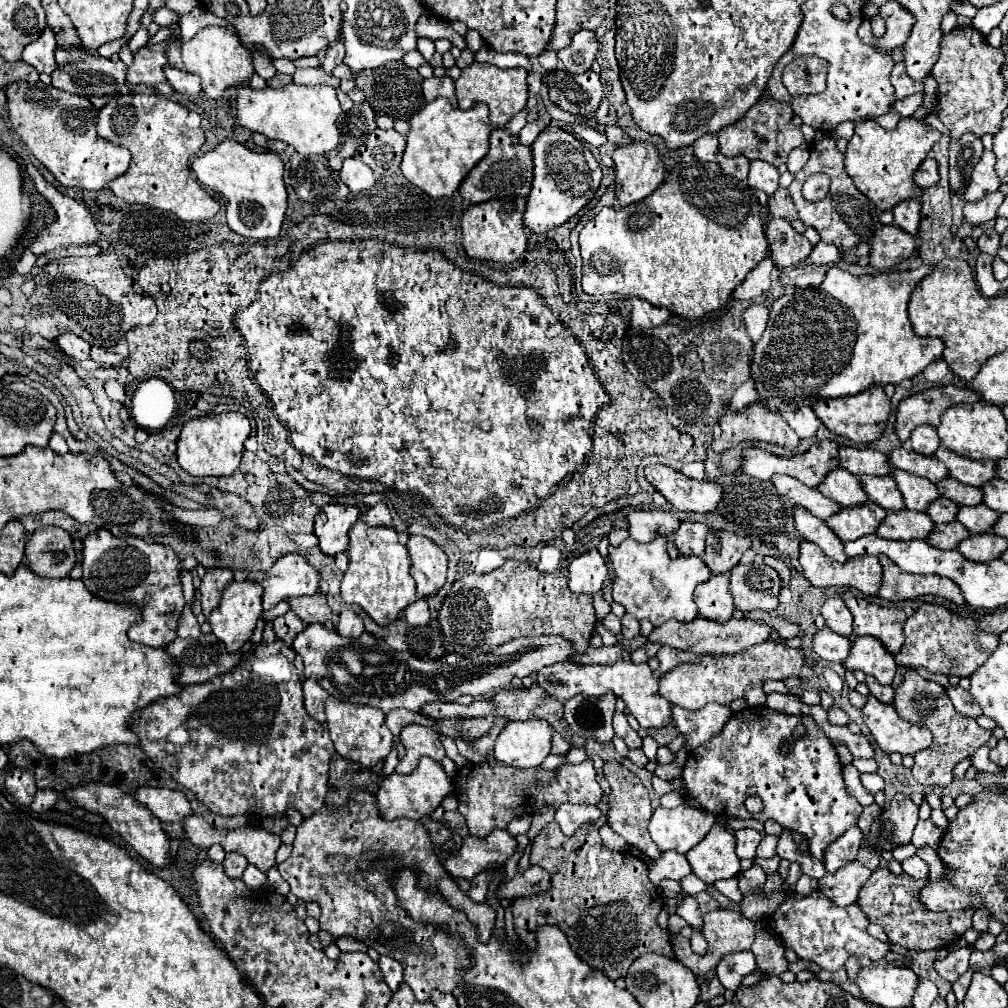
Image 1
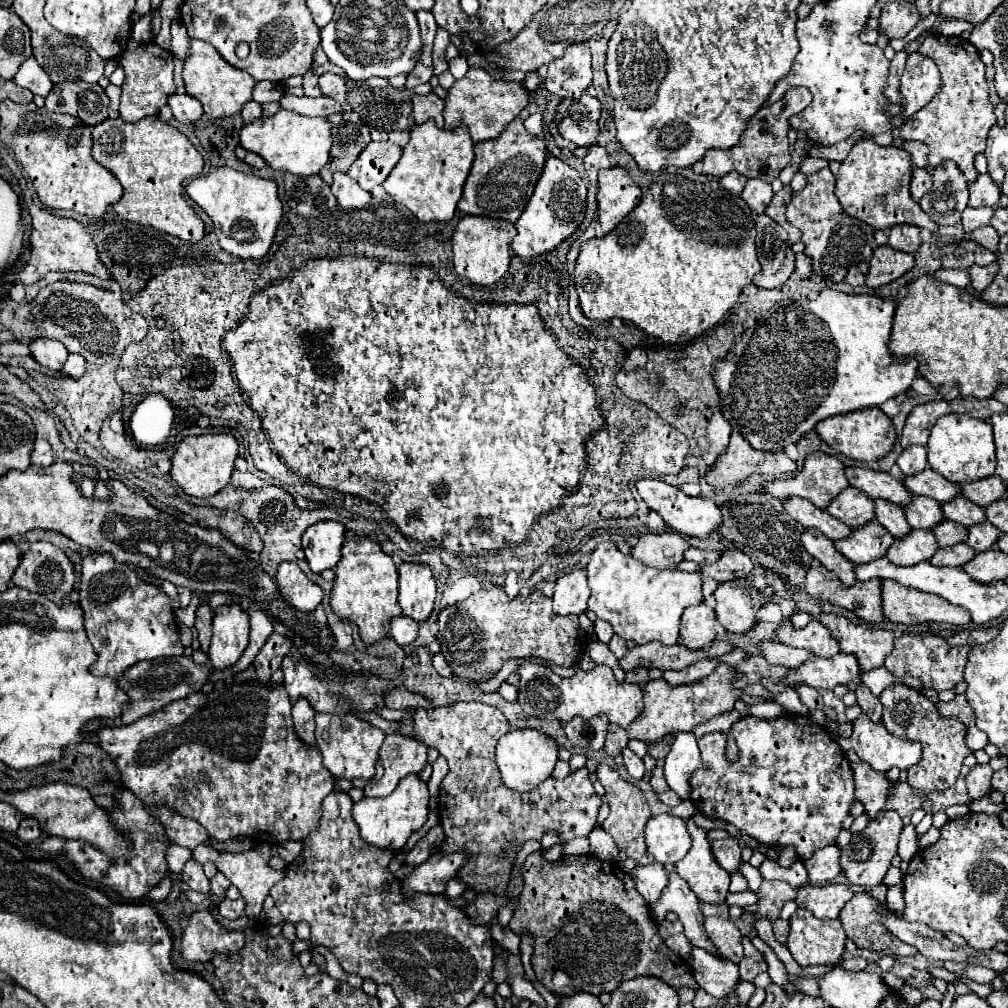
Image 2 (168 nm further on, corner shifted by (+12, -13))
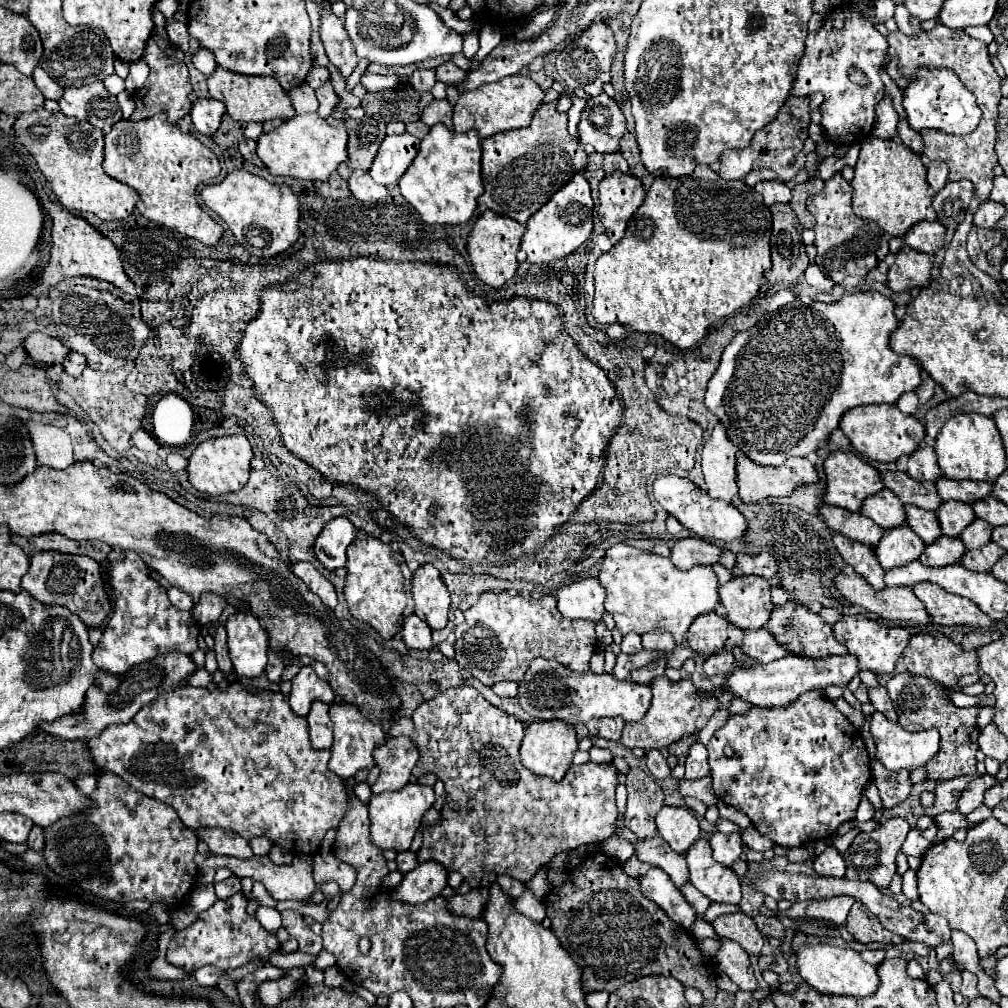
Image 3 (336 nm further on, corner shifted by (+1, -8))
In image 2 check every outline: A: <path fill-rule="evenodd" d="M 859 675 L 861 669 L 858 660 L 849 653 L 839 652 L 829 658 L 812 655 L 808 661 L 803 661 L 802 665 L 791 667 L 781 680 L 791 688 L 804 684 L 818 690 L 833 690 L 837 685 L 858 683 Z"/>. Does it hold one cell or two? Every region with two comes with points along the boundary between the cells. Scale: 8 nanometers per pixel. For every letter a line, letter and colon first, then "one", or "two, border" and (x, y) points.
A: one

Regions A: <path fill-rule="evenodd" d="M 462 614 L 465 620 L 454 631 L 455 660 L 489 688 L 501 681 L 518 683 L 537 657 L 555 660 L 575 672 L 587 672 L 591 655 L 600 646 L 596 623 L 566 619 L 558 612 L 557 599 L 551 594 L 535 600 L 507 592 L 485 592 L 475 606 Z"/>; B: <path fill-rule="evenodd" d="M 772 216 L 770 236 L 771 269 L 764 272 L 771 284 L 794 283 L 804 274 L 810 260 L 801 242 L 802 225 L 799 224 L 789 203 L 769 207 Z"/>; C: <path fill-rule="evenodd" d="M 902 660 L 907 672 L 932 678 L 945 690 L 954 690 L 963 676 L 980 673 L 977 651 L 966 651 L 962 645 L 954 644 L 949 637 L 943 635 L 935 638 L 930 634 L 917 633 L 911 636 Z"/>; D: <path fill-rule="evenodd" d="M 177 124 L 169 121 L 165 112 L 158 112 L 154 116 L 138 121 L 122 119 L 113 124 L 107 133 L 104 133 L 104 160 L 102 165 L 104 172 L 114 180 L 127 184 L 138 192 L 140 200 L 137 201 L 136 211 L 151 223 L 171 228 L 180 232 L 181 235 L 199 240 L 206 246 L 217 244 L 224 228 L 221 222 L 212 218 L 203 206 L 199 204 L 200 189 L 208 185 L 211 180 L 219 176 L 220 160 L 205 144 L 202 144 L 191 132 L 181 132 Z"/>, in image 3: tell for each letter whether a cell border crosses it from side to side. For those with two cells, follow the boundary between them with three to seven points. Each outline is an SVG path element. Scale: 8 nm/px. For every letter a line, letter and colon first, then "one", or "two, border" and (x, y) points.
A: one
B: one
C: one
D: one

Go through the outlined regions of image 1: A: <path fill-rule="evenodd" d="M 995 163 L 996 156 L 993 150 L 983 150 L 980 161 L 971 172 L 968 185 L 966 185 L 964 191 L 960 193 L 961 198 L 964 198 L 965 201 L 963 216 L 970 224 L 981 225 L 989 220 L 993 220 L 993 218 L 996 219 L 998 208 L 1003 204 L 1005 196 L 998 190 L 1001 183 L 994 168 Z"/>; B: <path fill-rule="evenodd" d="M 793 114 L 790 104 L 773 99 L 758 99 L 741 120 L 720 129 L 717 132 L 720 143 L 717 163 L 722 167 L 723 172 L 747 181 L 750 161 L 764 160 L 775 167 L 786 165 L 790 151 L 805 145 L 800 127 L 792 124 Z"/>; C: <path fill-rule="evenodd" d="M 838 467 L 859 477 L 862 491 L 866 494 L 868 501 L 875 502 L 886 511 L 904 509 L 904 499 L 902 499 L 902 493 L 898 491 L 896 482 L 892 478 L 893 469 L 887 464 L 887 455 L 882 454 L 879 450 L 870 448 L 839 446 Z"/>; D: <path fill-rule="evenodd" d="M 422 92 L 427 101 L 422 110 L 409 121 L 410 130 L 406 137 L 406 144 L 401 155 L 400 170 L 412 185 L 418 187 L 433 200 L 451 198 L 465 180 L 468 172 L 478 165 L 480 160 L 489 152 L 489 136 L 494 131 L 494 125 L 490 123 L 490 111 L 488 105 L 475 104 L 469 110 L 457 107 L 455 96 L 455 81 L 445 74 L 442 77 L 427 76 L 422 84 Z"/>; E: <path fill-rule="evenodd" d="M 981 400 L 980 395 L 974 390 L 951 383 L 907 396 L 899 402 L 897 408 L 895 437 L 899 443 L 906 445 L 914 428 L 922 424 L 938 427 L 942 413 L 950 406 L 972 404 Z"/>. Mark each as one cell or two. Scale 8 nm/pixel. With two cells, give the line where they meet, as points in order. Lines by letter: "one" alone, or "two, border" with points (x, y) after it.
A: two, border (997, 190), (989, 191), (975, 201), (965, 201)
B: two, border (719, 151), (727, 156), (741, 154), (749, 161)
C: two, border (890, 475), (862, 474), (858, 476)
D: two, border (427, 103), (435, 97), (442, 96), (455, 106)
E: one

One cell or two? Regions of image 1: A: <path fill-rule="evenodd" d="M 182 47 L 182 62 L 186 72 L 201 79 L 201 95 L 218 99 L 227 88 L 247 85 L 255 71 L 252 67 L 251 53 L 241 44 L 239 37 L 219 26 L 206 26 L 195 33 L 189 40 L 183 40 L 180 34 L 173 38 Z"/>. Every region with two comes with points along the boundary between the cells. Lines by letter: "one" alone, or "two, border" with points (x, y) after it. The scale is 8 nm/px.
A: one

